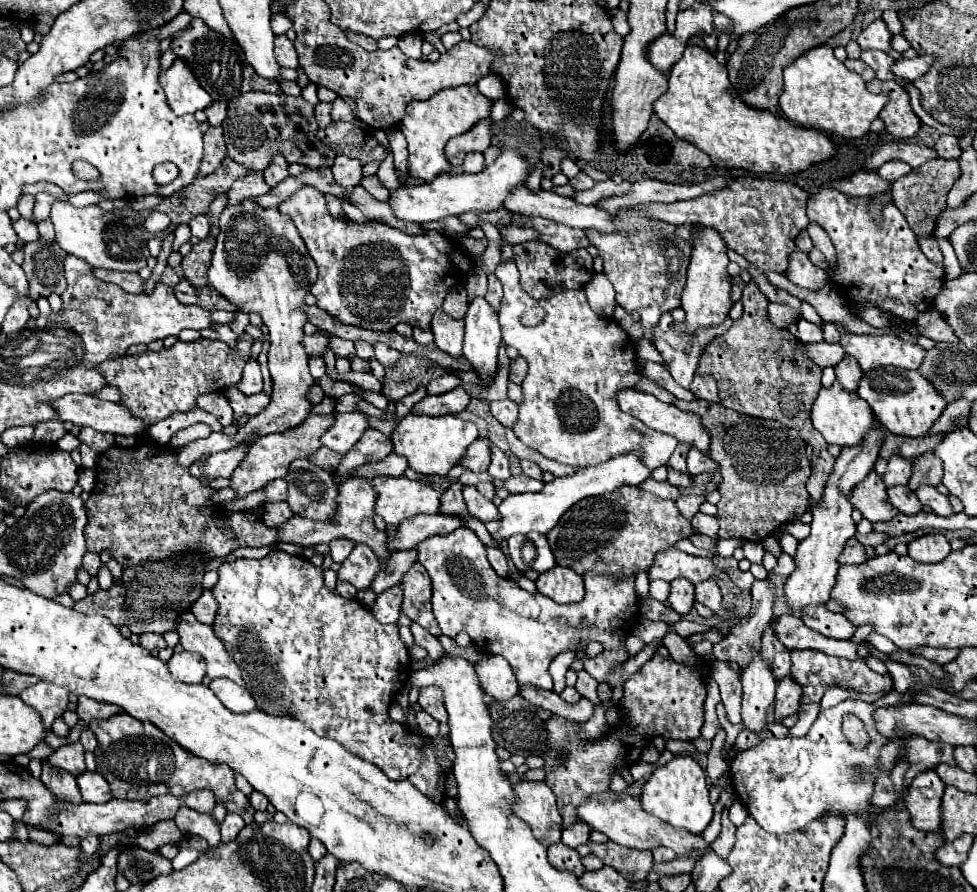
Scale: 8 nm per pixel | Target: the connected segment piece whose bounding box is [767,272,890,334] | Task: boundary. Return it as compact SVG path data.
M769 272L767 278L769 278L769 282L773 286L789 290L799 300L807 300L823 316L825 322L841 322L853 334L884 334L890 332L889 328L871 328L867 322L851 316L845 300L839 296L839 292L837 292L837 288L833 284L825 284L825 288L821 292L811 292L811 290L803 290L803 288L795 286L793 282L789 282L785 274Z

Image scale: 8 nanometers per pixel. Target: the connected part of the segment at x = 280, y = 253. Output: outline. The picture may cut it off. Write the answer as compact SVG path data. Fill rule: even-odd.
M253 198L243 200L237 206L227 206L221 212L217 246L213 250L209 268L209 286L219 290L219 294L233 302L241 312L261 314L271 338L267 366L273 378L273 392L269 406L251 416L249 422L237 430L237 434L227 436L223 432L213 432L203 440L185 444L177 454L181 466L191 466L203 454L233 448L235 444L249 438L287 432L299 426L311 414L313 404L307 400L307 394L313 386L313 378L309 374L307 354L299 340L303 338L303 324L307 322L307 316L303 312L303 298L309 294L309 286L315 280L315 262L309 258L305 244L289 216L281 214L277 208L263 208Z

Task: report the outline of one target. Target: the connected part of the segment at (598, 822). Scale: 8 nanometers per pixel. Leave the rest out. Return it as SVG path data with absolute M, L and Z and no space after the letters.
M623 796L621 800L615 800L615 802L599 802L599 800L587 800L585 804L579 806L577 810L579 818L583 822L587 822L589 826L593 826L595 830L603 832L609 840L625 846L625 848L637 848L637 850L653 850L653 848L643 848L643 846L667 846L671 848L677 856L689 856L693 852L699 852L699 856L705 856L711 846L697 834L691 834L687 832L685 828L675 828L675 826L669 826L665 822L661 822L659 818L647 814L641 804L639 804L639 798L633 798L633 796Z

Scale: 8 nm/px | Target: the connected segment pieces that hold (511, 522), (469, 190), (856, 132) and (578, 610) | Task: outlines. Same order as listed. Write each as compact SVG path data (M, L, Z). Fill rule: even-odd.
M637 452L623 454L623 456L611 458L609 462L603 462L599 466L589 466L589 468L585 468L585 470L573 474L573 476L555 478L555 480L547 482L543 486L543 490L537 492L537 494L509 494L501 502L501 506L497 508L499 514L501 514L501 520L489 522L485 526L487 526L495 544L501 544L501 540L507 540L513 534L529 534L533 530L547 534L557 524L561 514L565 514L565 510L569 510L569 506L573 506L581 498L607 494L607 492L613 492L615 488L619 488L623 484L637 486L639 482L643 482L649 476L651 476L651 470L641 464L641 460L637 458Z
M503 150L499 158L485 170L477 174L461 174L461 176L437 176L431 184L419 186L399 186L395 192L389 194L389 206L393 216L407 222L429 222L429 220L443 220L447 216L457 216L463 212L491 212L503 206L505 194L513 190L517 184L525 182L529 174L527 160L519 156L515 150Z
M827 44L805 52L801 58L789 64L783 72L783 80L785 90L779 98L779 106L791 122L843 138L861 138L867 134L871 122L879 116L889 100L881 94L871 94L865 88L863 78L847 70L845 64L833 56L833 48Z
M461 526L453 530L447 536L433 536L421 542L419 548L419 564L425 566L431 586L433 586L433 614L443 630L445 636L455 638L459 632L467 632L473 640L473 644L481 652L503 656L509 666L513 668L517 682L529 682L537 688L551 690L553 680L549 676L549 664L551 660L561 652L575 652L575 656L583 662L583 670L589 672L597 682L607 682L609 672L627 662L631 656L625 648L625 638L631 634L633 626L637 624L639 614L639 596L635 592L635 576L617 576L617 574L595 574L585 572L583 574L584 586L586 589L585 598L577 604L557 604L551 598L545 598L543 594L525 592L519 588L519 584L511 578L501 578L491 568L483 542L475 536L473 530ZM589 642L599 642L603 646L601 656L589 658L585 654L585 646Z

